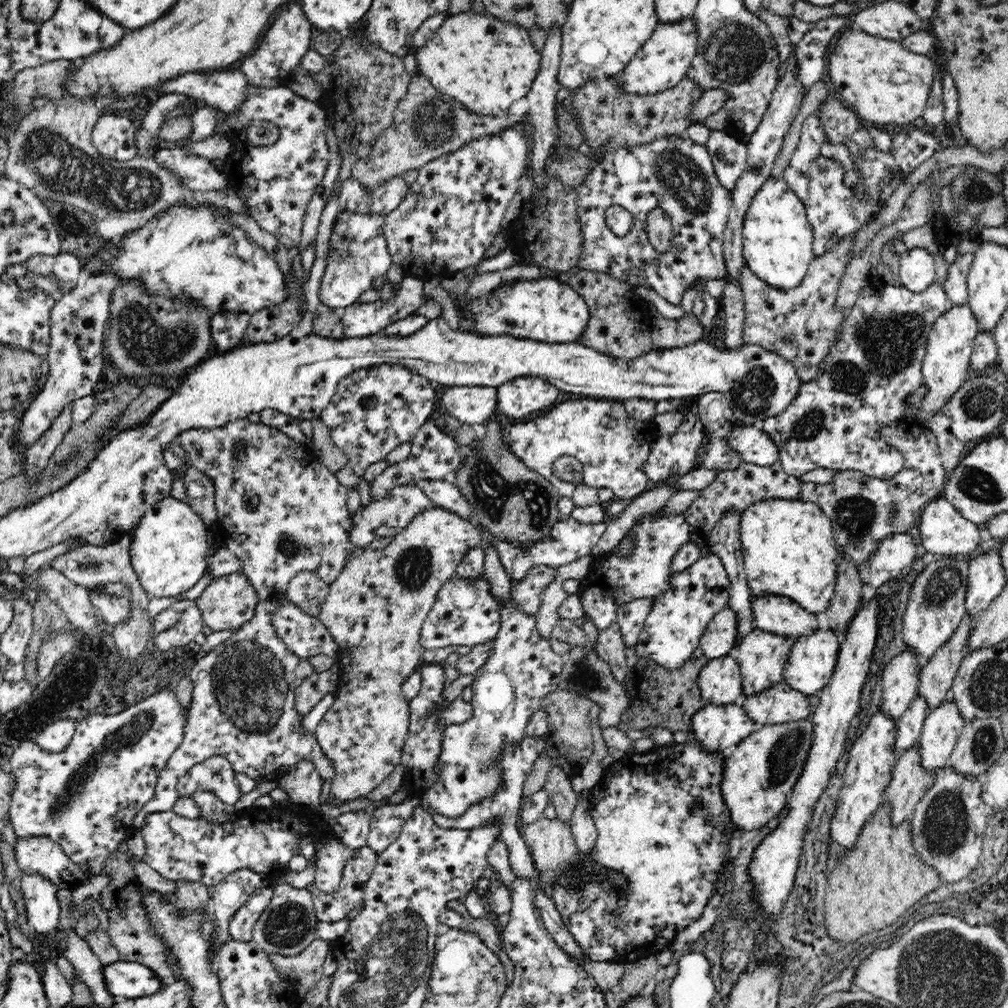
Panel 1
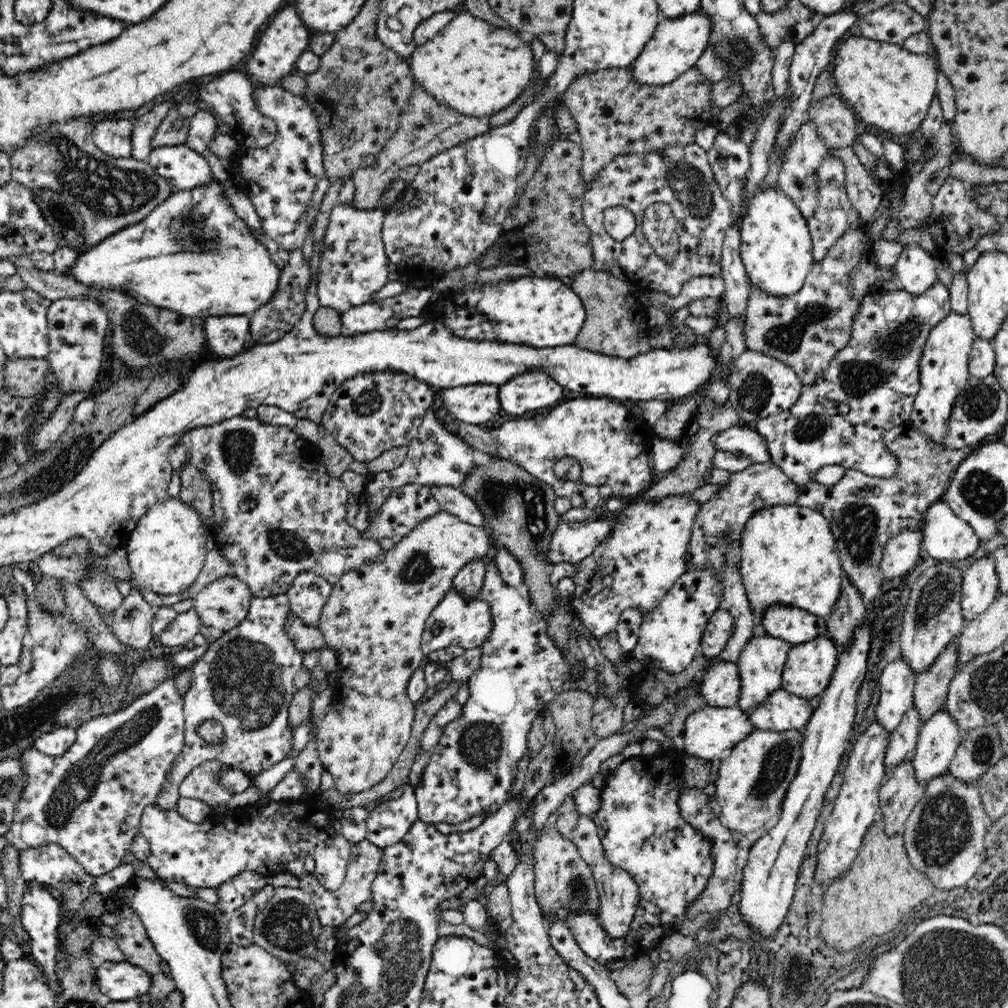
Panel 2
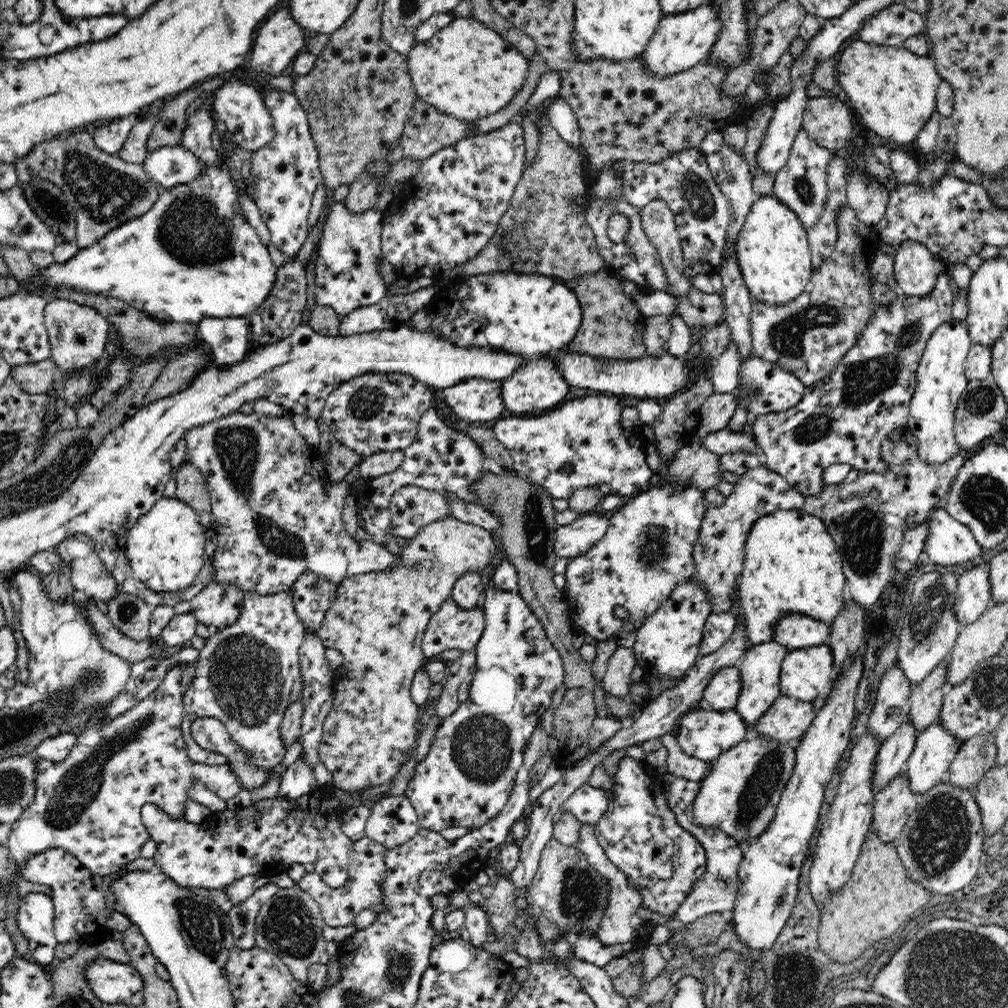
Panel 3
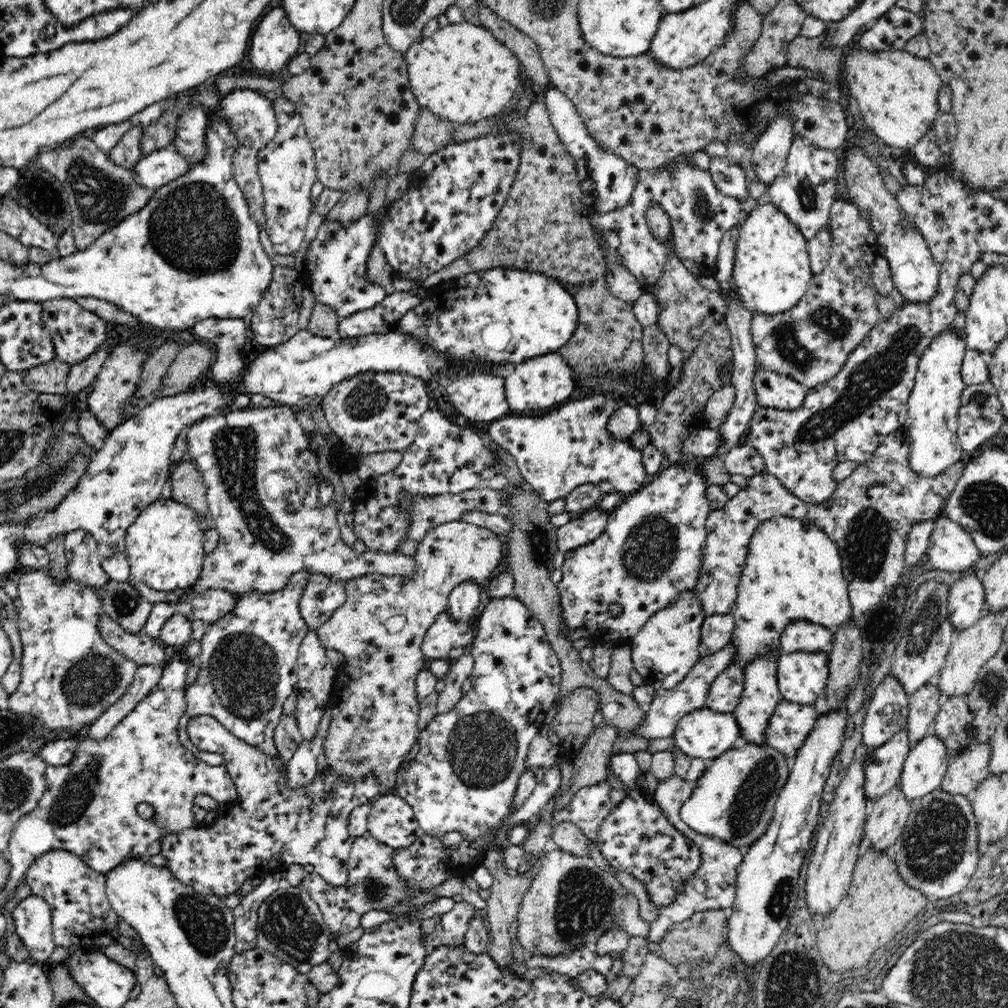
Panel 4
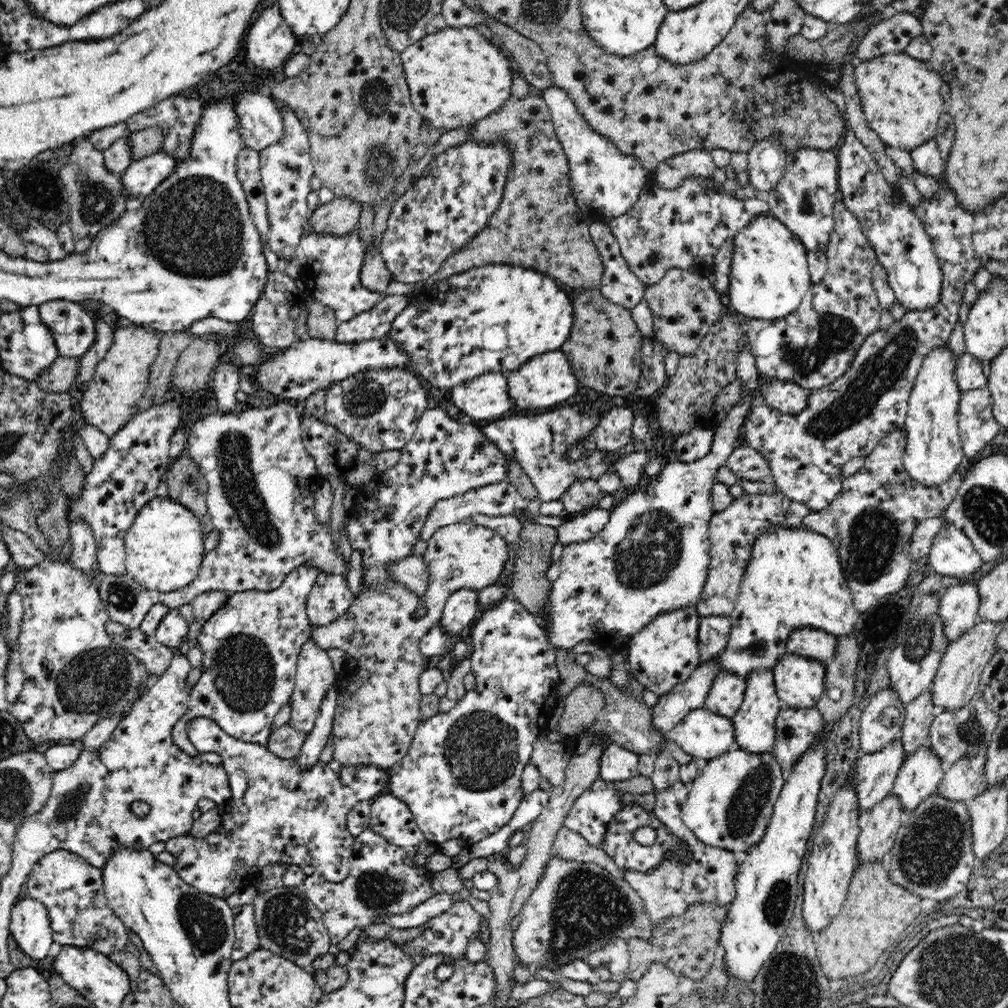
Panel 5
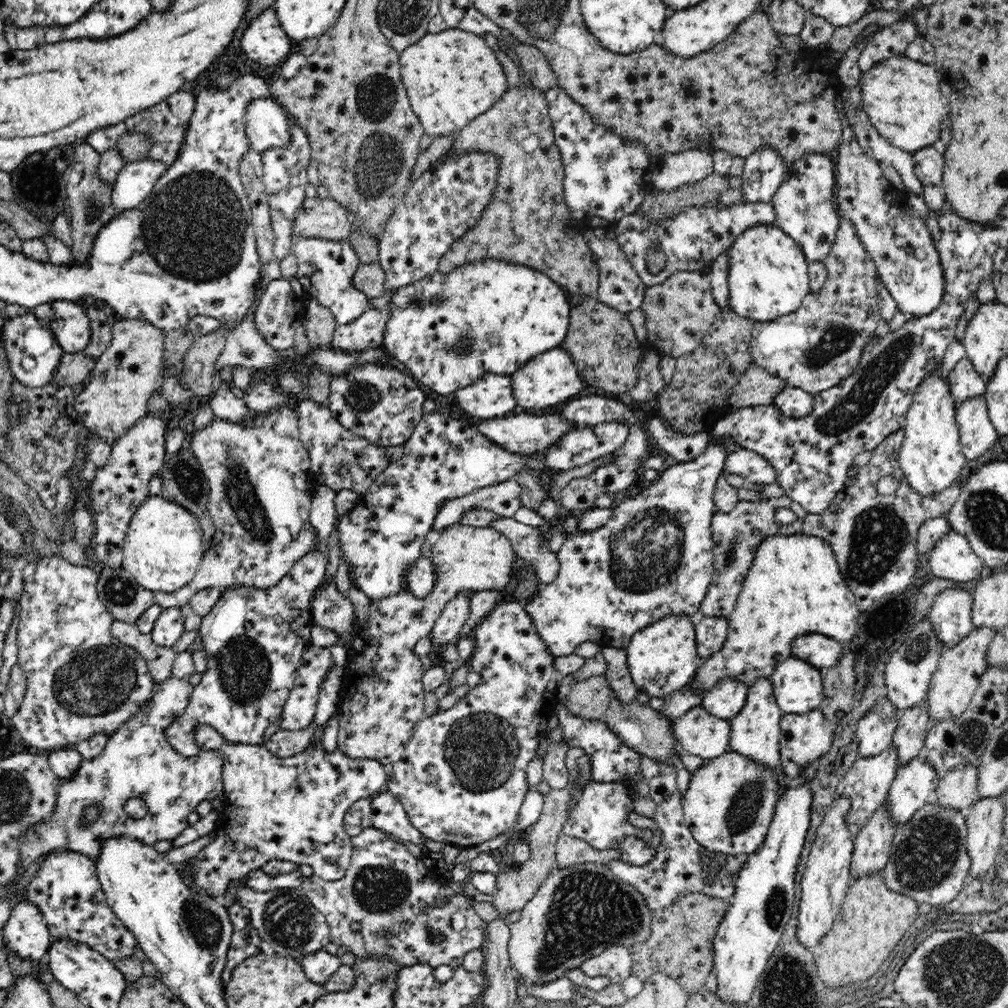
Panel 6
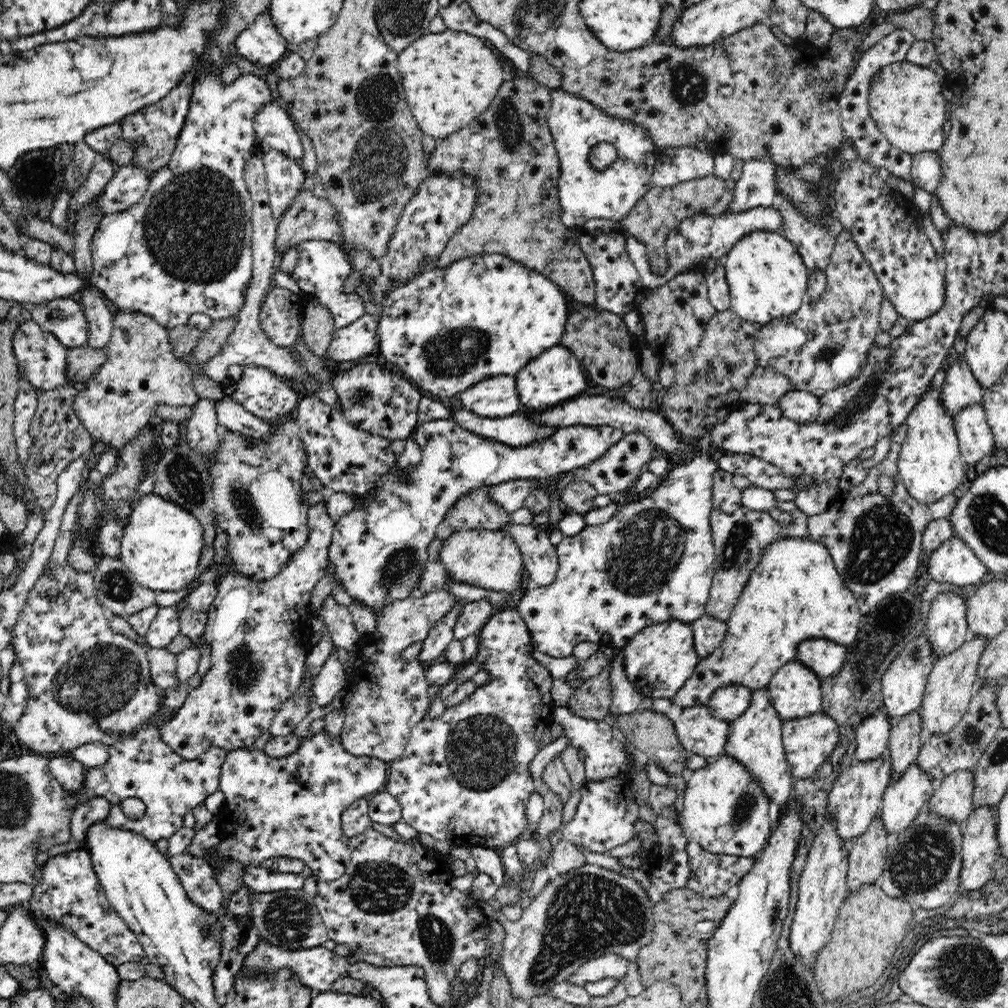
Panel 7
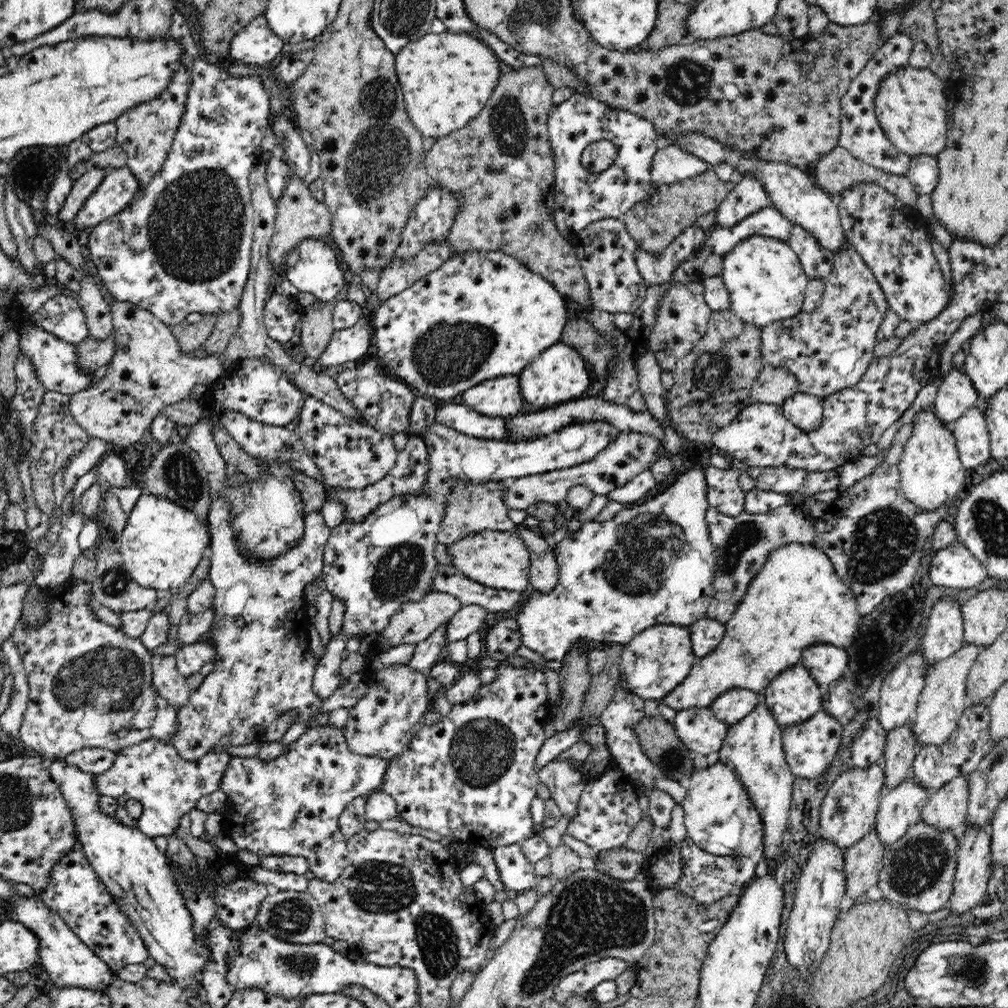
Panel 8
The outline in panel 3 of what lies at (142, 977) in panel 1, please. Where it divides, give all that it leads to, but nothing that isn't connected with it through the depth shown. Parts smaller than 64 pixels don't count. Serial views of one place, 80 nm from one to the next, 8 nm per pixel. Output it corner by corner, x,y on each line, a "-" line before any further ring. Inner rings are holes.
102,955
84,966
84,982
104,1006
129,1005
132,995
136,994
138,990
143,990
142,977
131,964
122,964

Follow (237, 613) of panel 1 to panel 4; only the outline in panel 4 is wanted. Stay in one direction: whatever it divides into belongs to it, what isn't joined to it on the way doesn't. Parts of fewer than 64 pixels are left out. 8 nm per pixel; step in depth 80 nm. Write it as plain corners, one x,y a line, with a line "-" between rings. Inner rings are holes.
205,590
192,599
192,614
189,619
203,620
206,625
216,622
216,618
226,616
226,613
232,612
230,608
234,608
236,597
237,594
225,590

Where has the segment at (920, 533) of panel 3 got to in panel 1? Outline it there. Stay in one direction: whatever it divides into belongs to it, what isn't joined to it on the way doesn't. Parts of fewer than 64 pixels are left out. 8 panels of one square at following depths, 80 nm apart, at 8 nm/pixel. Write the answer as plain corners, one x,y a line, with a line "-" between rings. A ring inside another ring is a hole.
915,532
896,533
879,542
875,555
861,570
863,584
878,588
891,578
896,578
904,568
916,560
918,539

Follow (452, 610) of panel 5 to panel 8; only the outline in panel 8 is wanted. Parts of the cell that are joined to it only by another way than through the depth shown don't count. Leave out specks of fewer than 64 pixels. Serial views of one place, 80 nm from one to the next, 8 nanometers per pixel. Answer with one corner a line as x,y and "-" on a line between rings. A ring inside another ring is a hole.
446,623
436,629
425,641
420,641
414,645
414,655
406,663
412,671
428,673
428,671
439,662
439,655
442,646
446,642

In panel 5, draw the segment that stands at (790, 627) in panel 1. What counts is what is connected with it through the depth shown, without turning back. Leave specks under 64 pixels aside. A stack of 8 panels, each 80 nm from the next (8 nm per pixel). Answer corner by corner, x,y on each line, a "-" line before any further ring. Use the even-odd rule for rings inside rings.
818,628
792,631
786,642
788,653
825,665
834,658
838,639

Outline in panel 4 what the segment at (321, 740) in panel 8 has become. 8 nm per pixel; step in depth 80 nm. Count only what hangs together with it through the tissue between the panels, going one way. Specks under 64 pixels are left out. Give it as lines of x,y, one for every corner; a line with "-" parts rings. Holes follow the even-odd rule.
202,715
189,719
186,730
196,748
204,752
217,752
223,756
225,760
223,764
236,787
236,799
242,814
224,816
206,831
196,825
161,838
160,854
168,859
168,871
172,872
177,880
185,886
194,888
199,894
222,898
238,893
246,880
254,878
262,880
267,875
284,872
290,864
302,866
309,864
327,884
336,887
346,884
349,878
348,861
355,839
348,830
348,816
360,804
366,804
376,794
386,792
375,774
368,774
362,778
349,778
349,776
340,776
335,770
327,767
324,770
316,770
316,776
312,778
310,784
291,788
287,785
286,763
274,756
268,756
257,746
236,738
213,716

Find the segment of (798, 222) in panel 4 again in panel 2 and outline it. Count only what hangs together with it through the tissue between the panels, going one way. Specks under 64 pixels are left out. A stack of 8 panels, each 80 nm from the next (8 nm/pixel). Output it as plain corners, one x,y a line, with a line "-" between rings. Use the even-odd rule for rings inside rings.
807,119
797,130
795,140
781,164
777,188
784,191
784,195
790,197
792,203
800,209
800,213
802,213
806,222
814,216
819,203
819,182
817,182
816,169
820,166
823,158
828,155
828,150
829,148
818,137
816,127
814,127
812,121

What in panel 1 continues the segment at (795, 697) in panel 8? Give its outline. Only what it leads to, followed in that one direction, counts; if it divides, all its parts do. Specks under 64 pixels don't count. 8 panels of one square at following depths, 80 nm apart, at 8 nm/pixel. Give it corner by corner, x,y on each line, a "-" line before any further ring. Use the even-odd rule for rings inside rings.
818,629
809,635
800,637
792,645
787,664
784,667
784,683
806,696
818,694
831,679
836,668
839,652
838,636
830,629
825,632

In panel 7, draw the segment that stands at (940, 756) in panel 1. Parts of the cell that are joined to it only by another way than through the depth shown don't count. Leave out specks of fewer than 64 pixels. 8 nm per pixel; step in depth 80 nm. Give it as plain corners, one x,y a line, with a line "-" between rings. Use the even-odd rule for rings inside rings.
916,763
884,790
879,816
886,835
908,828
934,794
932,779
920,771

